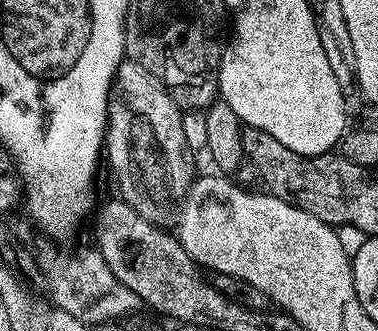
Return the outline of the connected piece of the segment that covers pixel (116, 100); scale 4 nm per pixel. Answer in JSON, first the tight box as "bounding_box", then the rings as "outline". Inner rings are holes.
{"bounding_box":[105,61,197,225],"outline":[[[130,61],[120,63],[115,79],[111,82],[111,98],[107,100],[107,130],[105,132],[105,163],[115,174],[118,198],[128,203],[145,221],[159,225],[162,219],[172,218],[177,201],[182,200],[191,184],[197,178],[195,163],[191,160],[193,150],[186,143],[182,129],[184,112],[176,105],[175,99],[167,92],[163,82],[149,69]]]}

